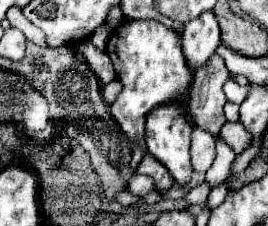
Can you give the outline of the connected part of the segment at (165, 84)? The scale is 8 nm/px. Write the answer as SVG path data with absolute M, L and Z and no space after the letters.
M156 19L124 21L120 27L114 29L112 37L108 39L106 53L112 59L118 81L122 81L124 85L118 99L110 105L112 117L118 121L118 125L122 127L122 131L126 131L130 139L146 145L144 143L146 113L158 107L160 103L172 101L182 95L184 99L188 99L188 93L184 91L190 87L192 71L188 69L182 55L180 33Z

